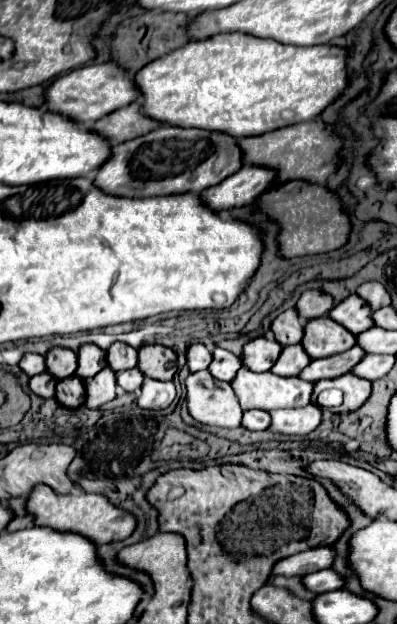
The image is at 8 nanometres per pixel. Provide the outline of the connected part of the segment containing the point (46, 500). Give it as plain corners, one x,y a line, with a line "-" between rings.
38,484
28,498
28,512
36,516
36,526
50,526
60,532
78,532
86,538
90,538
96,544
108,544
108,542
118,542
128,538
136,526
138,520
134,514
128,510
122,510
114,506
104,494
92,494
92,492
80,492
80,494
64,494
60,496
58,492
52,492
46,484

